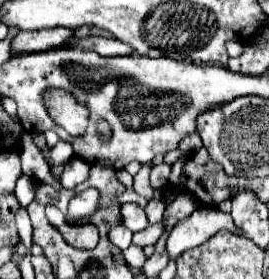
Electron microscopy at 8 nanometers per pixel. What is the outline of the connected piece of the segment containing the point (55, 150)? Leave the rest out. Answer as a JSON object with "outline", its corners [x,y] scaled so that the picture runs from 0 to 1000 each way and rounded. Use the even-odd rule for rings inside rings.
{"outline":[[[216,505],[216,513],[193,527],[193,548],[186,548],[178,563],[186,563],[186,591],[223,591],[223,584],[253,577],[260,563],[275,563],[268,520],[260,520],[253,505]]]}

